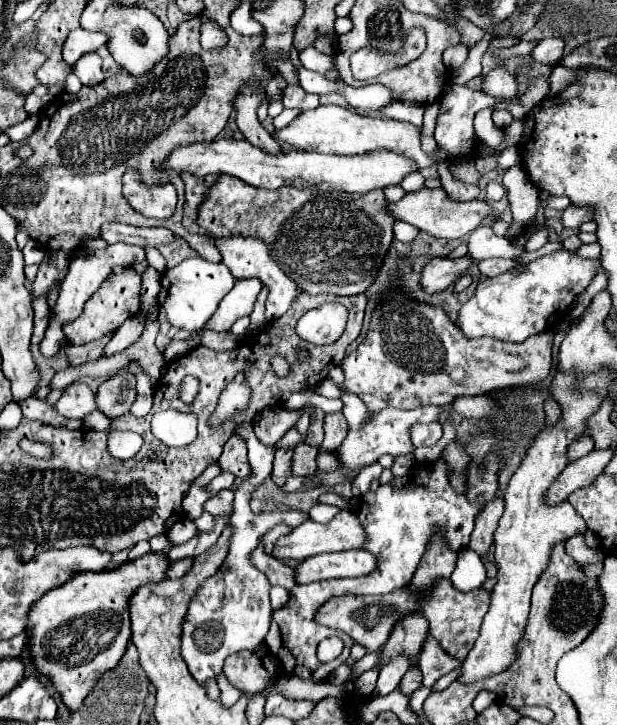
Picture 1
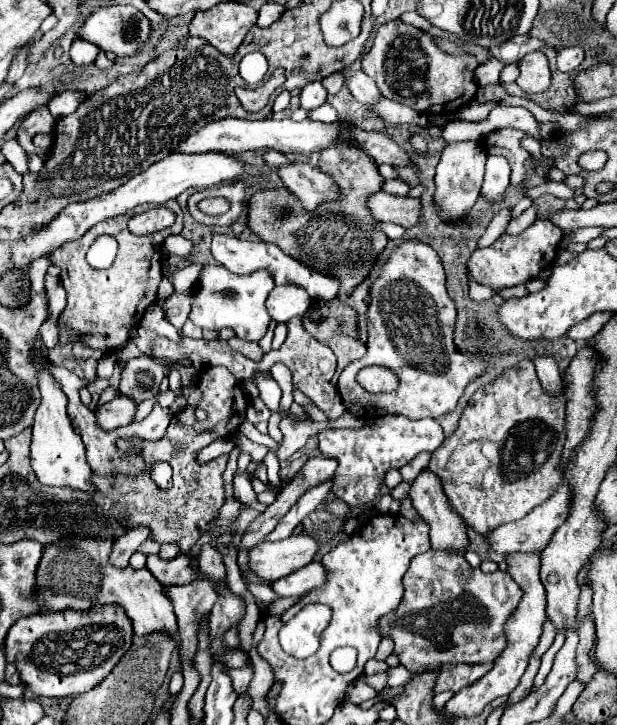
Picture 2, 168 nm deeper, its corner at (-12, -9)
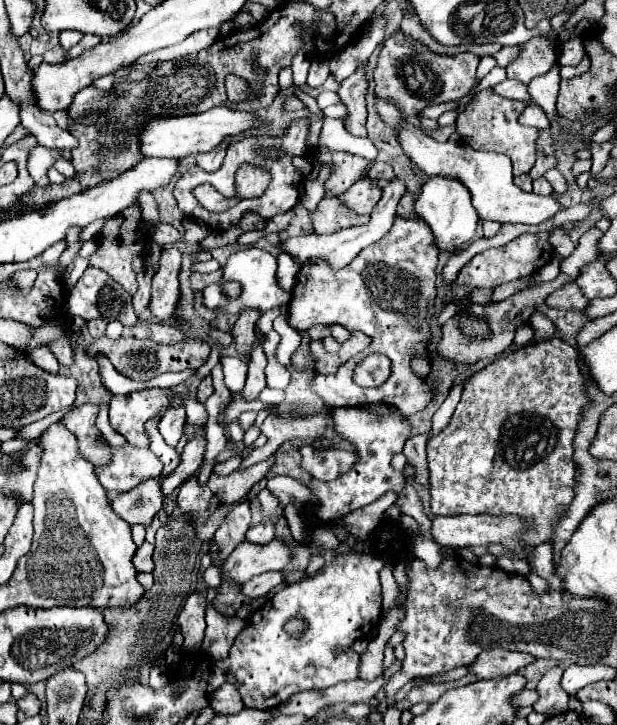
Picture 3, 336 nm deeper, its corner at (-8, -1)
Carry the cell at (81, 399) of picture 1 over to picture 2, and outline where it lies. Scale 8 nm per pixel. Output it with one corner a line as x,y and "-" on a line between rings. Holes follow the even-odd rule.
116,395
112,401
102,403
102,405
98,405
94,409
96,425
100,425
106,431
128,425
132,421
132,417
134,417
134,411
136,411
134,401
130,401
128,397

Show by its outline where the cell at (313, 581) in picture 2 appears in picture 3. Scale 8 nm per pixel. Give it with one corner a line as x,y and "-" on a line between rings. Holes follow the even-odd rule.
268,571
268,573
262,573
250,581
246,581
242,585
242,595
246,597
262,597
266,595
268,591
272,591
274,587
280,585
280,573
278,571

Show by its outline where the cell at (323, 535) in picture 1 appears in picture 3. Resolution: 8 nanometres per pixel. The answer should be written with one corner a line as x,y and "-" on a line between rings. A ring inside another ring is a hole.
278,539
266,545
254,545
250,541
240,543
222,565
222,579
230,583
246,583
254,575
266,571
280,571
290,561
290,547

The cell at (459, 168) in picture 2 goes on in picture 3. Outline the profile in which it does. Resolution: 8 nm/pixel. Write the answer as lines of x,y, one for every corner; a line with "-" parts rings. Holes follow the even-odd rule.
430,177
430,181
422,185
422,191
414,201
414,211
430,227
434,235
434,247
440,253
456,253
462,245
470,243
480,221
476,209
472,207
470,191
452,177

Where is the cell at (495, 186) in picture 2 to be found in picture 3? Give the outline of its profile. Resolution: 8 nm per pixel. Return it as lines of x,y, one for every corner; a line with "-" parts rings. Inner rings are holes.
376,99
376,109
382,115
382,119
396,129
400,145
404,153
430,177
446,175
446,177
456,177
464,187
472,193
472,205
480,213
482,219
488,221
498,221
498,223
512,223
512,225
540,225
554,217
558,211
562,211
562,205
554,197
542,197
536,193
526,193
522,191
512,177
512,163
506,155
502,153
492,153
492,151
476,151
462,141
446,141
438,143
426,131
416,129
404,121
400,111
384,101

